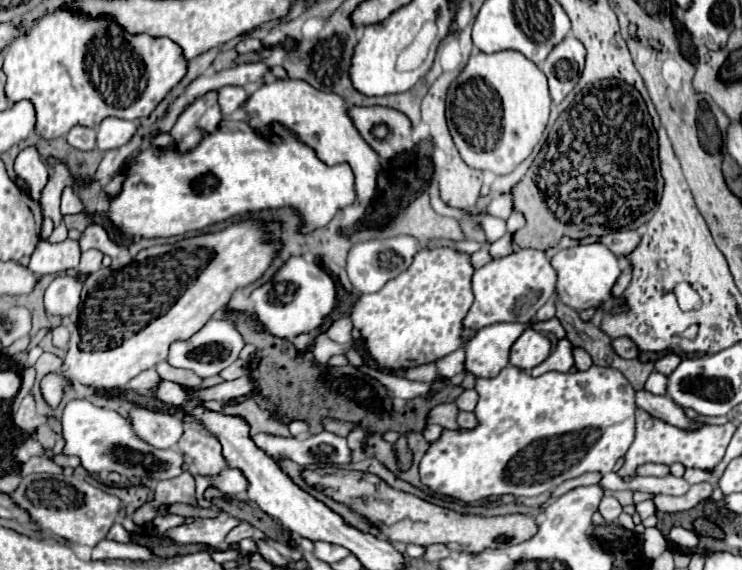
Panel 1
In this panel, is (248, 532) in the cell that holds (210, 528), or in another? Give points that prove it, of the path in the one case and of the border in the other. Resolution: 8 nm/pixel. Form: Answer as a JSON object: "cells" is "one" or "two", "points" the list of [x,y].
{"cells":"two","points":[[225,545],[225,539],[227,535],[230,533],[230,531],[232,531],[232,529],[238,527],[241,521]]}

